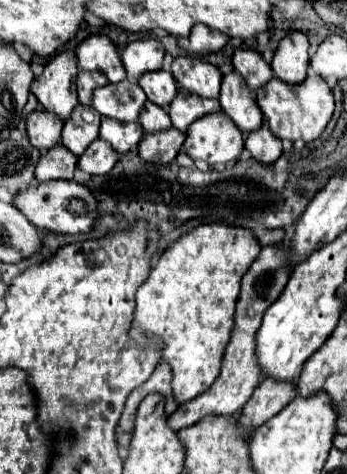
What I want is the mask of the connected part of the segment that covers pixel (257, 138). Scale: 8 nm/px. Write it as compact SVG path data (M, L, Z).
M263 123L261 129L249 133L245 139L245 149L251 153L251 157L263 165L275 163L281 155L281 141L267 129L267 123Z

